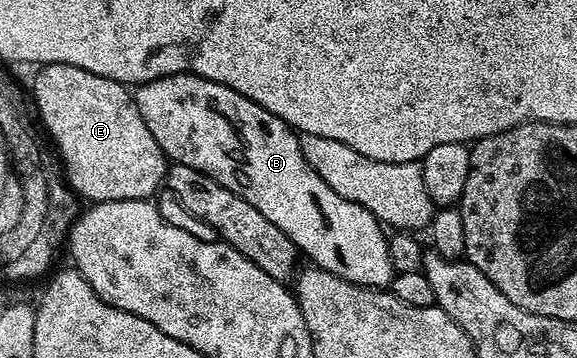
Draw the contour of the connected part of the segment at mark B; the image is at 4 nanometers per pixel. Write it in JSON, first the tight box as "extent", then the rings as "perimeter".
{"extent":[133,74,396,287],"perimeter":[[[170,74],[145,82],[134,91],[133,97],[137,112],[141,112],[141,120],[145,120],[145,128],[153,132],[153,140],[157,140],[172,163],[193,168],[217,180],[221,188],[229,188],[229,192],[249,200],[265,220],[277,224],[277,228],[293,240],[296,251],[302,257],[304,254],[308,263],[320,270],[333,272],[333,276],[358,286],[390,287],[396,273],[389,260],[389,234],[383,223],[369,212],[369,208],[345,200],[345,196],[337,196],[337,192],[333,192],[333,188],[309,168],[309,160],[301,156],[299,134],[273,116],[273,112],[265,112],[265,108],[241,96],[241,92],[225,88],[225,84],[217,84],[196,74]]]}

